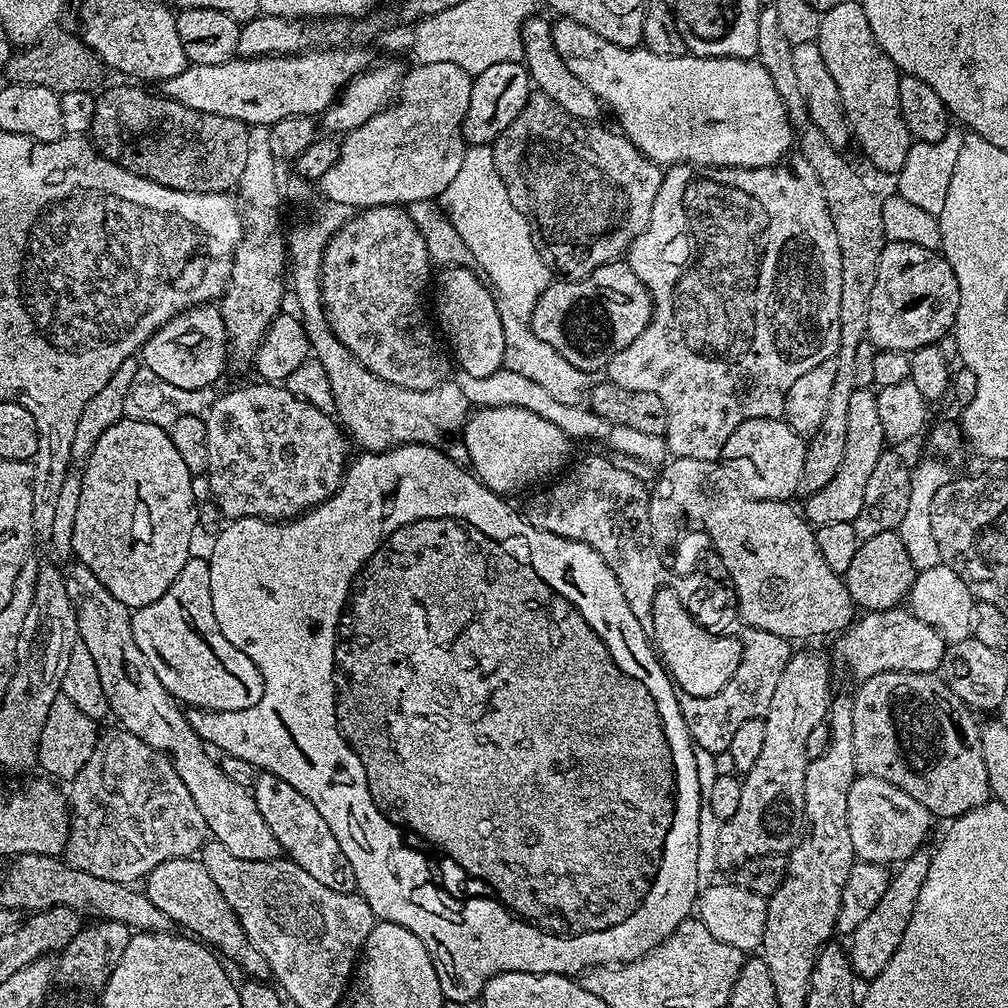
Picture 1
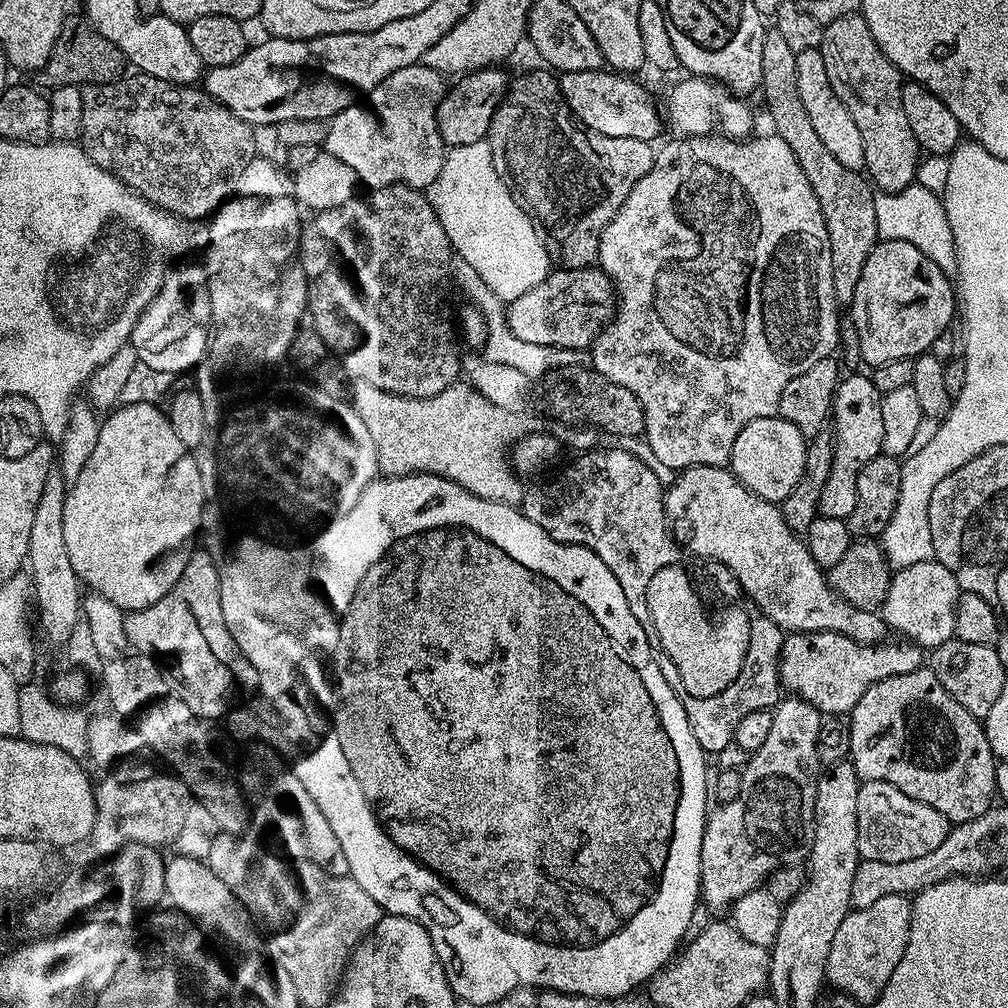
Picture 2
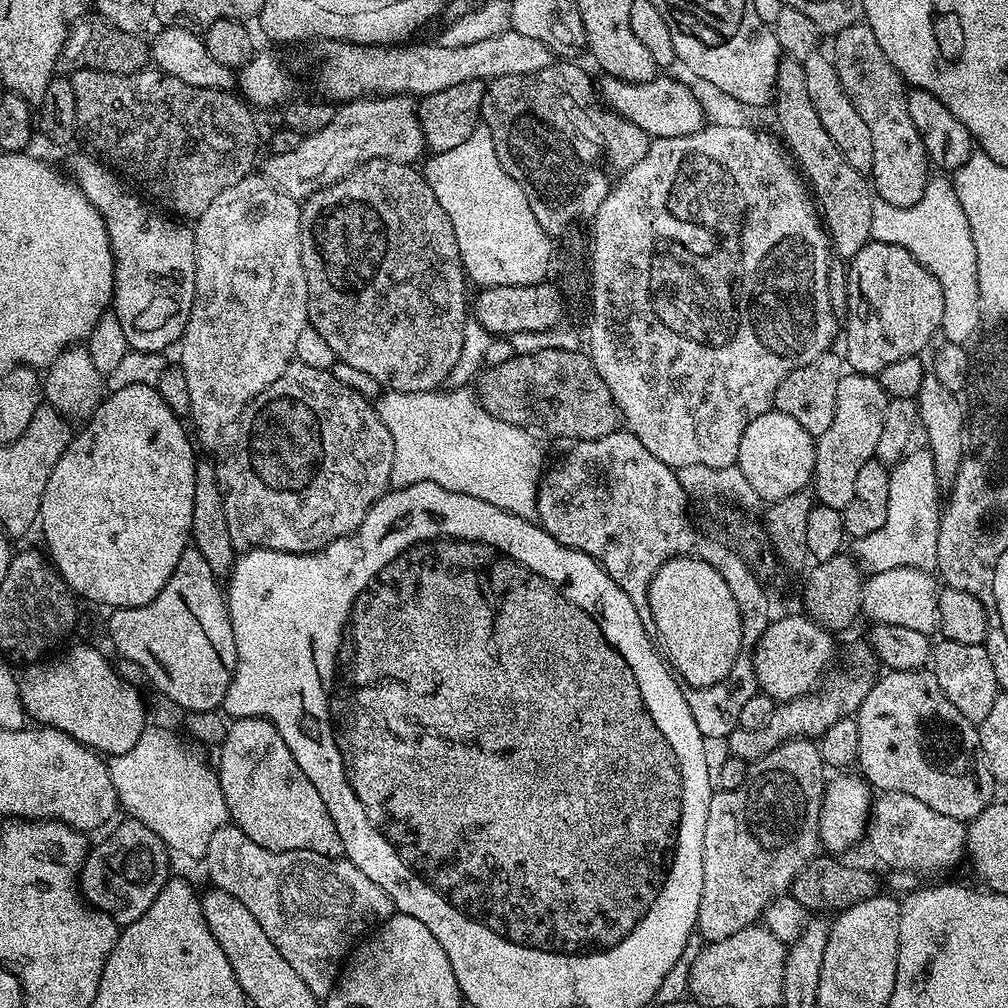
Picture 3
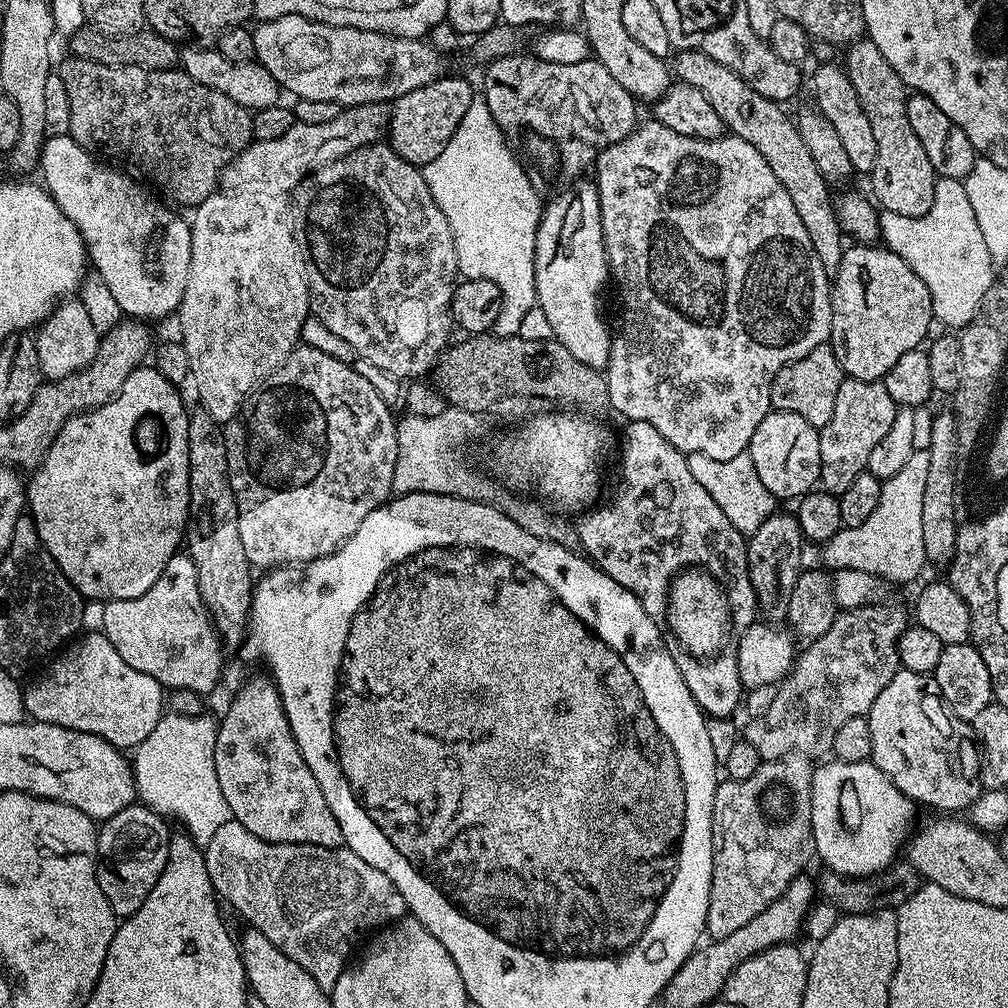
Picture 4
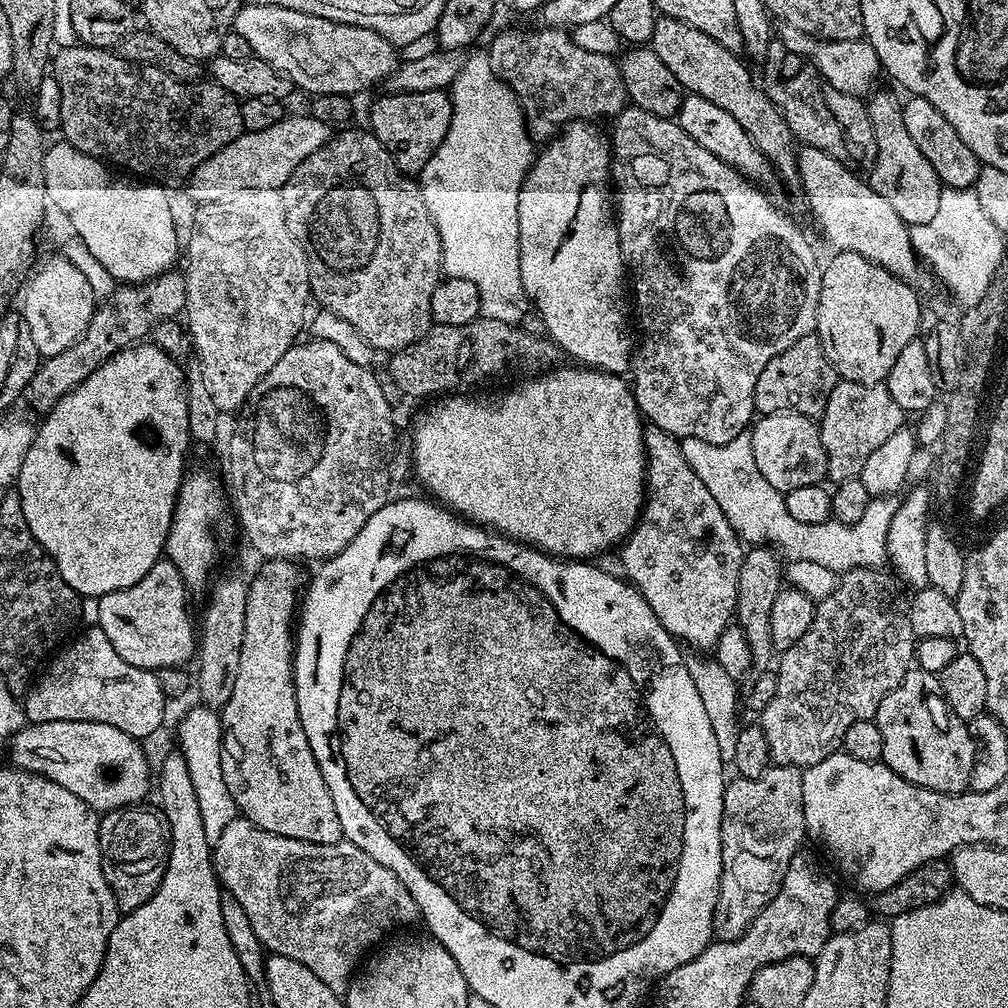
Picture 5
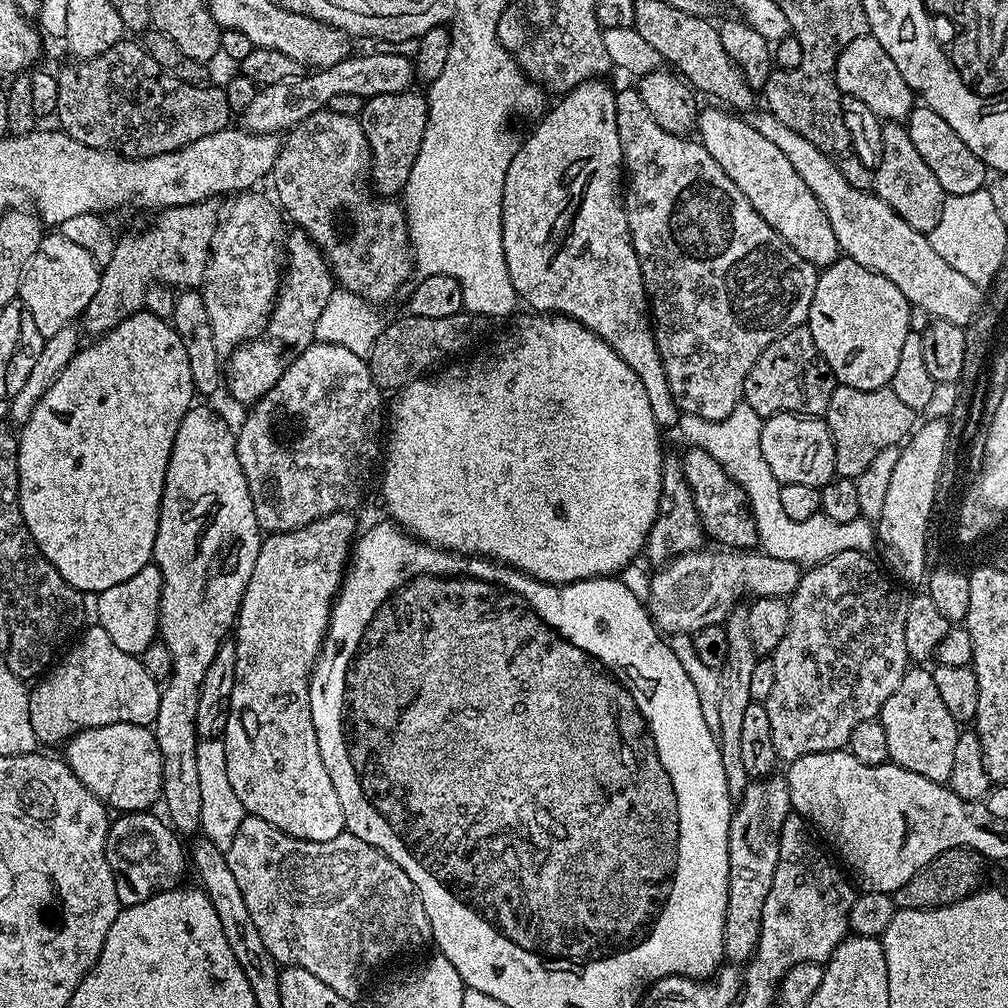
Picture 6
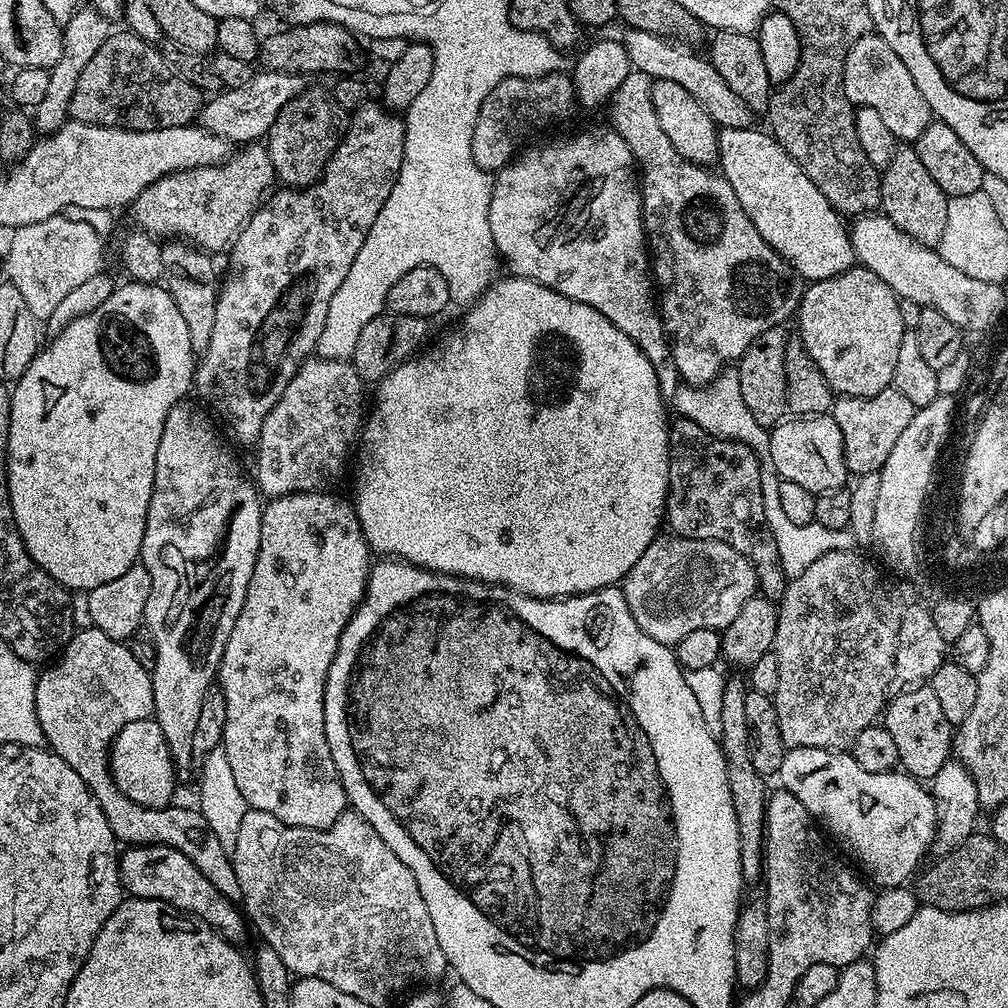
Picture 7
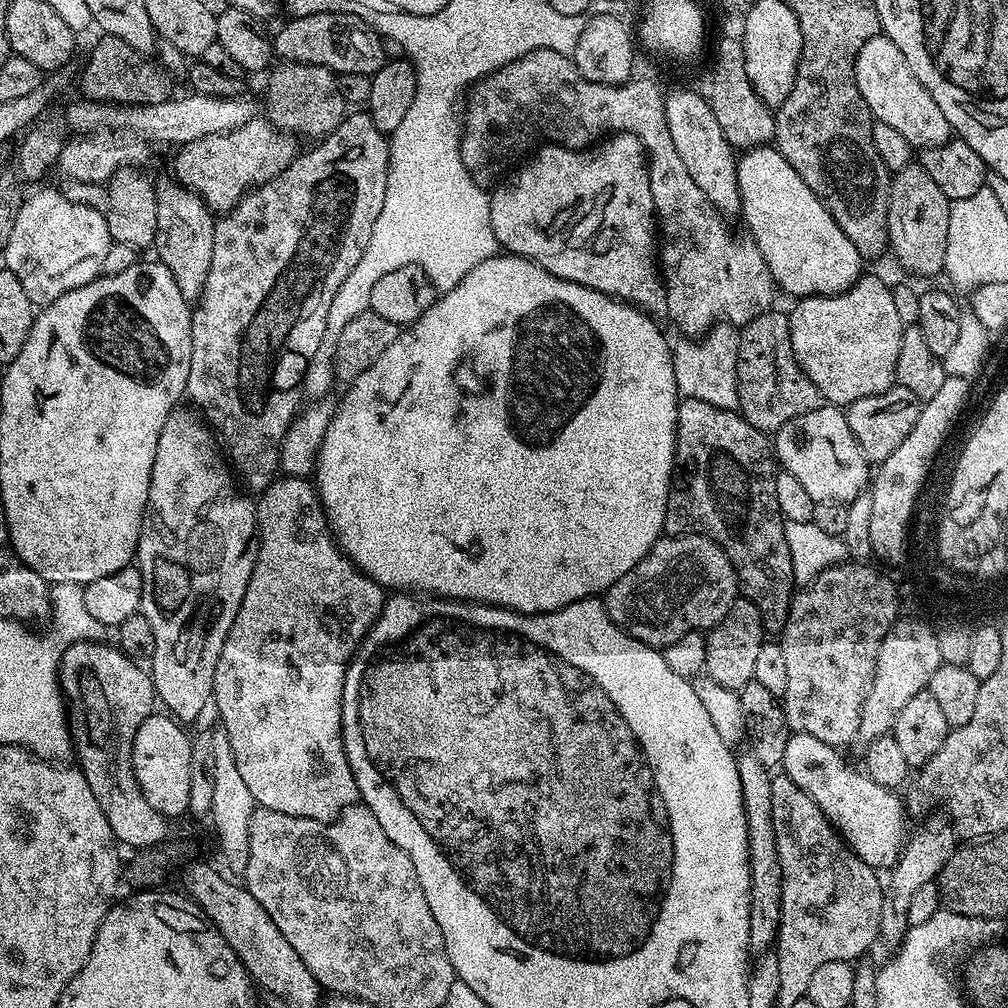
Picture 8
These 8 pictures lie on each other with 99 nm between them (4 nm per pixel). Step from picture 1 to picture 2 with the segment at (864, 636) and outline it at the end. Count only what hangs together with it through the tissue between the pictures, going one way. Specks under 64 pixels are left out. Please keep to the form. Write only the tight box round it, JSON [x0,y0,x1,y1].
[780,632,926,717]

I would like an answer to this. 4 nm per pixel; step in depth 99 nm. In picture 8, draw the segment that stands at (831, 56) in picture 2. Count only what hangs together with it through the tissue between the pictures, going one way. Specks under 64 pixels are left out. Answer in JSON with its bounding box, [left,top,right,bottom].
[888,162,952,276]

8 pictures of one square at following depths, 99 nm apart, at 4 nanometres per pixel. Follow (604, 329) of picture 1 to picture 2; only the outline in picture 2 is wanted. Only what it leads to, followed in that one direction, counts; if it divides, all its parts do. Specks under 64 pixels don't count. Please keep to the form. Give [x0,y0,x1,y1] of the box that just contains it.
[506,266,614,349]

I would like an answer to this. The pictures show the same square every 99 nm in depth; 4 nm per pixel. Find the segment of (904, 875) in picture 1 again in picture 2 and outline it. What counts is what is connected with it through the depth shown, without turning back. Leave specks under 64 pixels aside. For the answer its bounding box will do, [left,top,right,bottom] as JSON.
[826,895,913,1006]

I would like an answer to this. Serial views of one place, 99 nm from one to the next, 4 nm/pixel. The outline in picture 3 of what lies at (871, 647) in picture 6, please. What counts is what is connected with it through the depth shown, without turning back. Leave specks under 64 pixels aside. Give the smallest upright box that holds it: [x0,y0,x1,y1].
[726,643,878,762]

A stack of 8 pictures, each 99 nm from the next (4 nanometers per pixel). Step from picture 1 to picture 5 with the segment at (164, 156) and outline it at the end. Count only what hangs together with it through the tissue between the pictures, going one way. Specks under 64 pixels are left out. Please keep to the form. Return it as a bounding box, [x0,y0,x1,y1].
[50,42,244,182]

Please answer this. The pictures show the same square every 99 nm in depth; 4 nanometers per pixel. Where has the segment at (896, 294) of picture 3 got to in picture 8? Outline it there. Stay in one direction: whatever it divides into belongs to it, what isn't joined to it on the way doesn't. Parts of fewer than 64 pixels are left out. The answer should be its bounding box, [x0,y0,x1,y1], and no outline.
[788,275,905,406]

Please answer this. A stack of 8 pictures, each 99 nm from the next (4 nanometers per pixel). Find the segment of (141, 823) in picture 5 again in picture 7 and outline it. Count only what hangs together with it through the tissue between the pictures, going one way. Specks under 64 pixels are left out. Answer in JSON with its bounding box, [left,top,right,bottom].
[119,844,250,946]

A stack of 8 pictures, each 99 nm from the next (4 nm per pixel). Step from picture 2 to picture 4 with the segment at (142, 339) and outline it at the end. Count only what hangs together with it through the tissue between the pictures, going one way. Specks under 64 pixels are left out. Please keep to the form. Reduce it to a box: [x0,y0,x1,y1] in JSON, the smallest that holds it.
[38,136,191,322]

